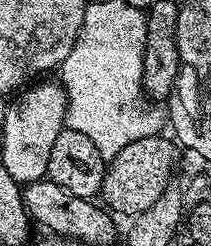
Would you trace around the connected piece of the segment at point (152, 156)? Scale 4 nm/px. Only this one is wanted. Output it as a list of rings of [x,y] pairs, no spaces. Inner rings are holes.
[[[159,135],[136,139],[136,143],[128,143],[128,147],[109,158],[100,194],[107,210],[115,214],[123,213],[126,219],[133,219],[139,213],[148,211],[148,207],[152,207],[152,203],[156,203],[156,199],[164,195],[166,188],[172,184],[173,177],[170,176],[174,173],[174,160],[180,153],[179,146],[167,137]]]

